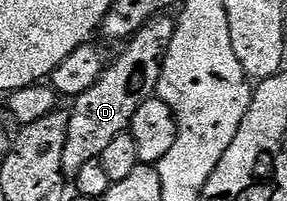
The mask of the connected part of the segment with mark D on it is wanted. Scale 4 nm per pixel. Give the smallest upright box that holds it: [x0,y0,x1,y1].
[64,16,175,179]

